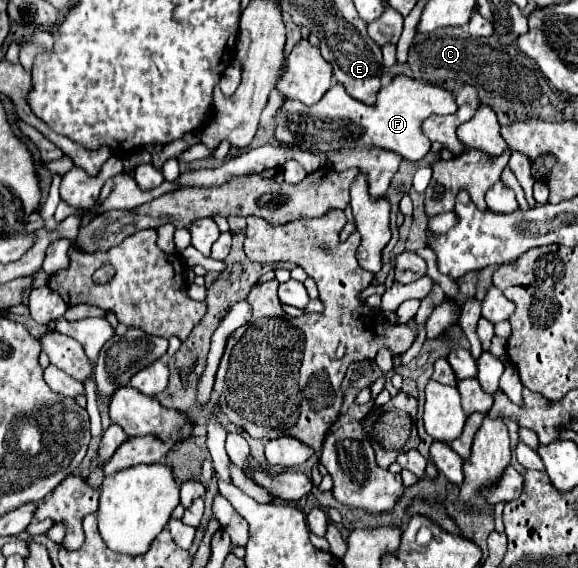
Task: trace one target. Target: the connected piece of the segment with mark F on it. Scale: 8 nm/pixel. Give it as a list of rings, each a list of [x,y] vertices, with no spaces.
[[[396,75],[388,87],[382,87],[374,105],[350,97],[344,85],[336,83],[316,105],[310,107],[300,101],[286,99],[276,111],[276,139],[284,147],[298,147],[302,151],[324,155],[336,153],[342,147],[374,145],[396,151],[408,161],[420,161],[430,151],[430,141],[420,129],[422,121],[432,113],[448,115],[454,111],[456,101],[446,89],[406,75]]]

